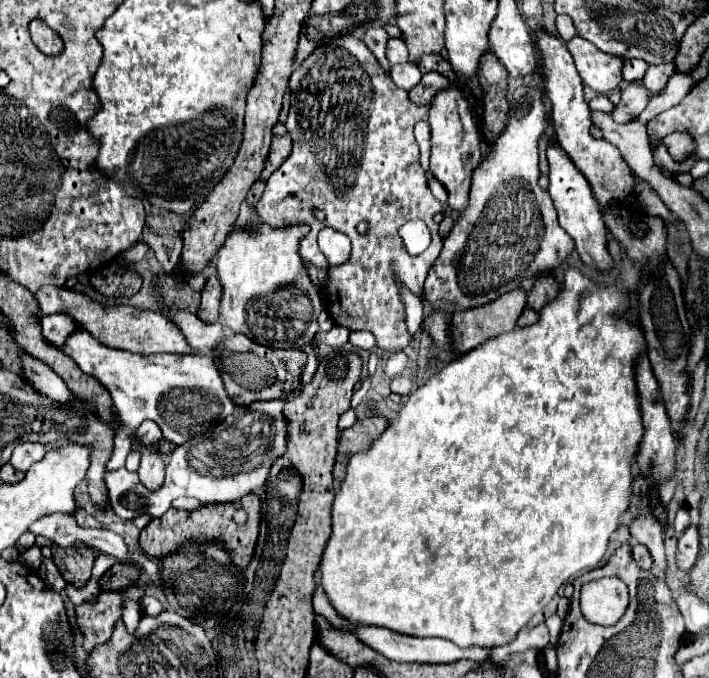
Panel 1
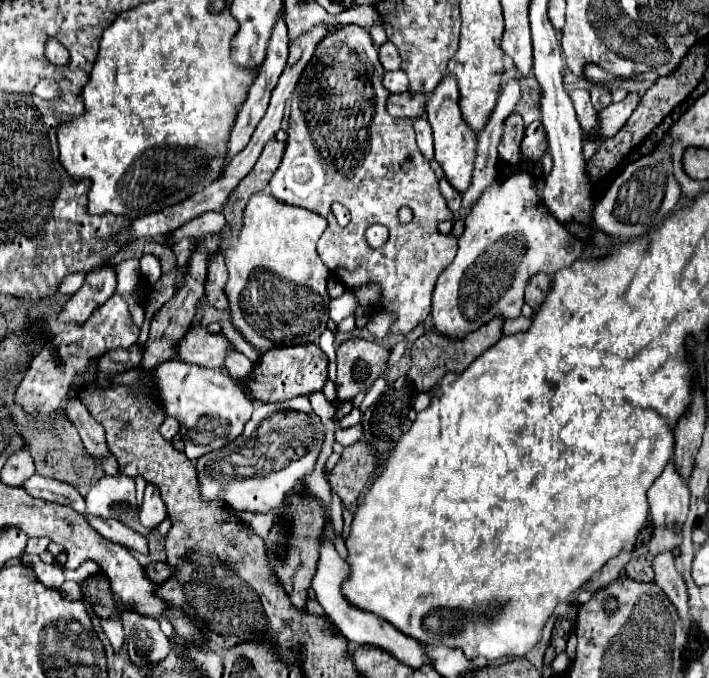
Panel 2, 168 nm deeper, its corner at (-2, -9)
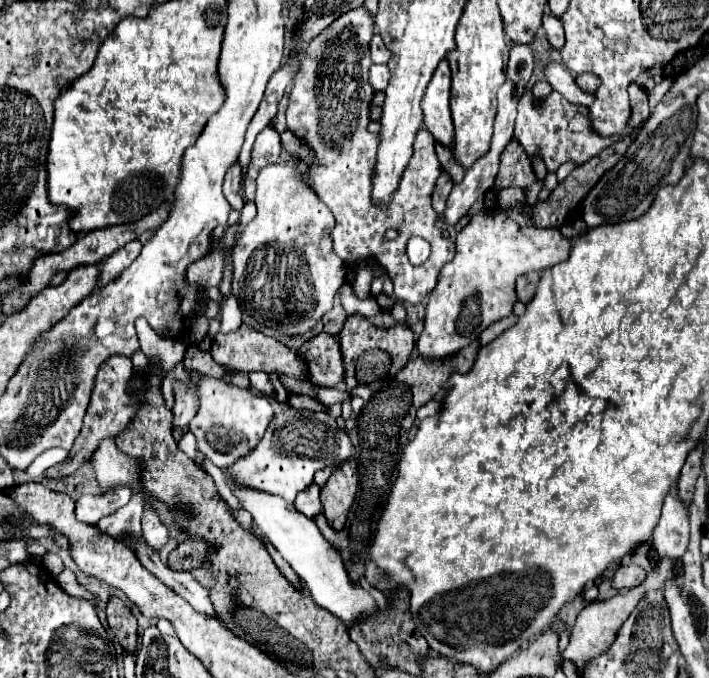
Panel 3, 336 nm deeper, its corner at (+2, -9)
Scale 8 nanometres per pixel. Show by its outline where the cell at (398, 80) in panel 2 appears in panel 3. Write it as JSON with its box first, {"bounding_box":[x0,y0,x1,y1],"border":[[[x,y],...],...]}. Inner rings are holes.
{"bounding_box":[368,64,390,90],"border":[[[372,64],[368,72],[368,82],[374,90],[386,90],[386,84],[390,82],[390,74],[386,64]]]}

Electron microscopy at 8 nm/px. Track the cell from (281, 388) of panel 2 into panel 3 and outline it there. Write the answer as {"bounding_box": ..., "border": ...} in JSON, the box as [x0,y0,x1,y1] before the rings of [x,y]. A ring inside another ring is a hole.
{"bounding_box":[300,334,344,388],"border":[[[318,334],[300,348],[300,356],[310,364],[310,382],[324,388],[344,388],[344,362],[338,336]]]}

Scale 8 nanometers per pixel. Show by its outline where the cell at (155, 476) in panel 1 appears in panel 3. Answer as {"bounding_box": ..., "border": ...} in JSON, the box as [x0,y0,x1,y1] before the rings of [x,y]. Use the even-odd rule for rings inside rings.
{"bounding_box":[142,506,168,552],"border":[[[148,506],[144,508],[144,514],[142,514],[142,536],[144,536],[146,544],[150,548],[154,548],[156,552],[160,548],[164,548],[168,542],[168,528],[158,520],[156,512],[150,510]]]}

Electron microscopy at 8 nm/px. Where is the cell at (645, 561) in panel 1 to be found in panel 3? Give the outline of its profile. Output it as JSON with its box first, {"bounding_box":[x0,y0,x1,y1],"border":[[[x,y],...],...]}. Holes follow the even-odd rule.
{"bounding_box":[612,564,646,590],"border":[[[620,564],[616,574],[614,574],[614,580],[612,580],[612,586],[616,590],[630,590],[630,588],[636,588],[644,582],[646,578],[646,570],[638,564]]]}

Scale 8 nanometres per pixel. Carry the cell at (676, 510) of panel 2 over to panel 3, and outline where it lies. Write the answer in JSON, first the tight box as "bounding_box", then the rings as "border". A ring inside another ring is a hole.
{"bounding_box":[652,494,688,560],"border":[[[670,494],[664,500],[660,522],[654,530],[652,544],[660,558],[680,560],[688,546],[688,508],[678,500],[676,494]]]}

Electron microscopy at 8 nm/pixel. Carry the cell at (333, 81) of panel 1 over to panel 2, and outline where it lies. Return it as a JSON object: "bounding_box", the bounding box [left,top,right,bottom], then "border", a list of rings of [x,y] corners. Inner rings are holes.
{"bounding_box":[268,24,456,334],"border":[[[356,24],[338,28],[332,32],[332,36],[326,36],[318,44],[310,66],[312,68],[304,70],[298,86],[292,92],[286,152],[280,168],[268,184],[268,192],[272,198],[288,206],[306,208],[328,220],[328,228],[324,230],[316,248],[326,268],[336,274],[350,290],[376,284],[380,288],[376,312],[394,316],[390,334],[408,334],[430,316],[430,300],[436,278],[456,256],[456,238],[442,236],[436,228],[438,222],[452,220],[454,214],[442,200],[442,194],[438,192],[438,180],[416,146],[412,120],[394,118],[386,110],[390,92],[386,92],[382,84],[384,68],[378,60],[378,48],[370,40],[368,32]],[[332,202],[340,202],[350,210],[352,220],[348,226],[342,228],[336,224],[336,218],[330,212]],[[402,206],[410,208],[414,214],[410,224],[402,224],[398,220],[398,210]],[[374,222],[384,224],[390,230],[386,244],[376,250],[364,240],[364,230]]]}

